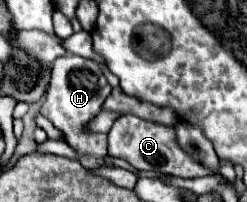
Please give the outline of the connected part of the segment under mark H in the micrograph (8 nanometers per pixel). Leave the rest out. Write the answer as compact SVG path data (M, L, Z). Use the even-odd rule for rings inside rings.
M66 54L66 56L56 58L54 68L52 68L52 78L50 78L50 84L46 90L46 100L44 100L40 112L58 130L64 132L66 142L74 150L82 152L80 162L84 164L84 168L96 168L96 166L106 164L102 160L108 154L106 152L106 146L108 146L106 134L84 134L82 128L88 120L92 120L100 112L100 106L106 100L106 96L110 94L110 90L112 90L112 86L108 84L108 80L104 78L104 74L96 62L80 58L76 54Z

